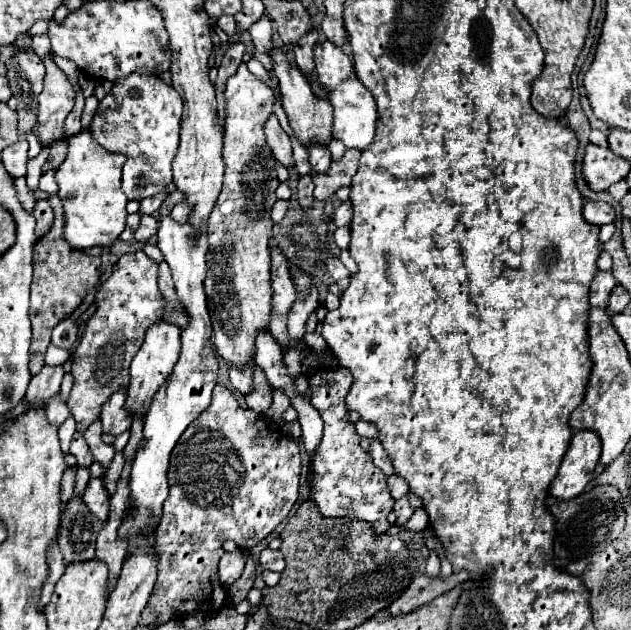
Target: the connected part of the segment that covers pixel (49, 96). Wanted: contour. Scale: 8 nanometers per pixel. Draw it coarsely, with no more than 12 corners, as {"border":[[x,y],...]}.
{"border":[[43,62],[47,74],[39,94],[41,144],[65,138],[63,122],[75,92],[65,72]]}

